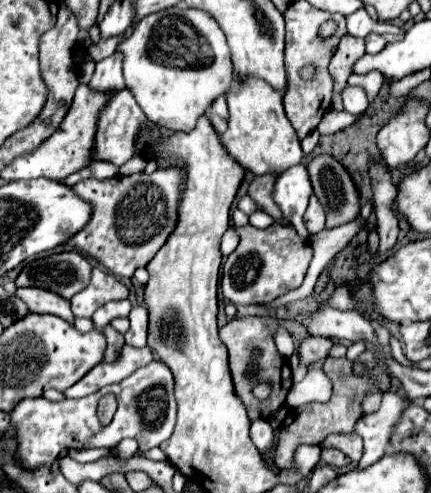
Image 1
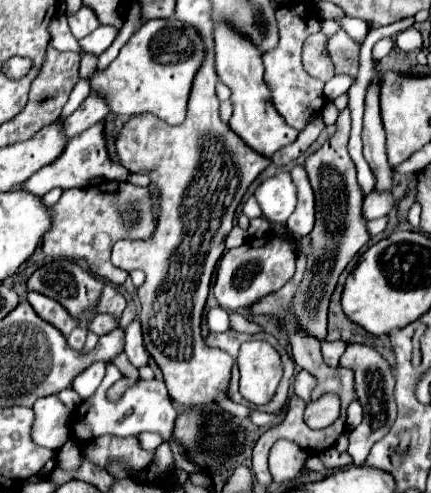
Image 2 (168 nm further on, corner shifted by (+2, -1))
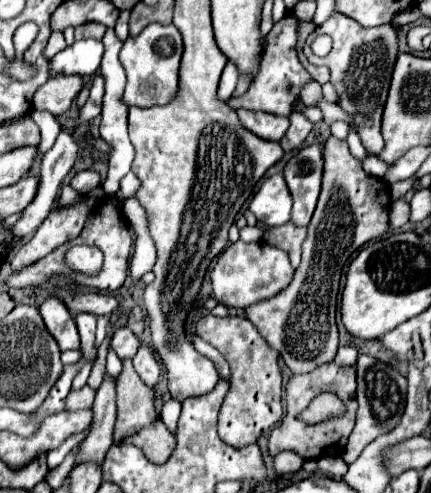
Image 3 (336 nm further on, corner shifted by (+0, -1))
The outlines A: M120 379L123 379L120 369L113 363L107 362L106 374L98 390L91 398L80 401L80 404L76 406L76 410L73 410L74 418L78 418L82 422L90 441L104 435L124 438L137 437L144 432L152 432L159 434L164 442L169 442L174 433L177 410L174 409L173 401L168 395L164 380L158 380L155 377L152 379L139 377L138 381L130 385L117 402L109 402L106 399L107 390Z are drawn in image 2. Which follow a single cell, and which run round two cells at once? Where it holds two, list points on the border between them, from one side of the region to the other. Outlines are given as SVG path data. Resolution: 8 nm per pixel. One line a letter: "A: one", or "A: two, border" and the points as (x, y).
A: one

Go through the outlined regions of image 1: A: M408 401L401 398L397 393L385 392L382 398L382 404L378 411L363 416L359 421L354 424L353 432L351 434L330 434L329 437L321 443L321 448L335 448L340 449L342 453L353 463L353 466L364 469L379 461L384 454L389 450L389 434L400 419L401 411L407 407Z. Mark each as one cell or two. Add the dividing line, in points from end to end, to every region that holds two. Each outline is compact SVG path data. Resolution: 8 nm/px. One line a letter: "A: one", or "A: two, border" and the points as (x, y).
A: two, border (352, 433), (355, 433), (362, 440), (362, 455), (356, 463), (357, 465)

